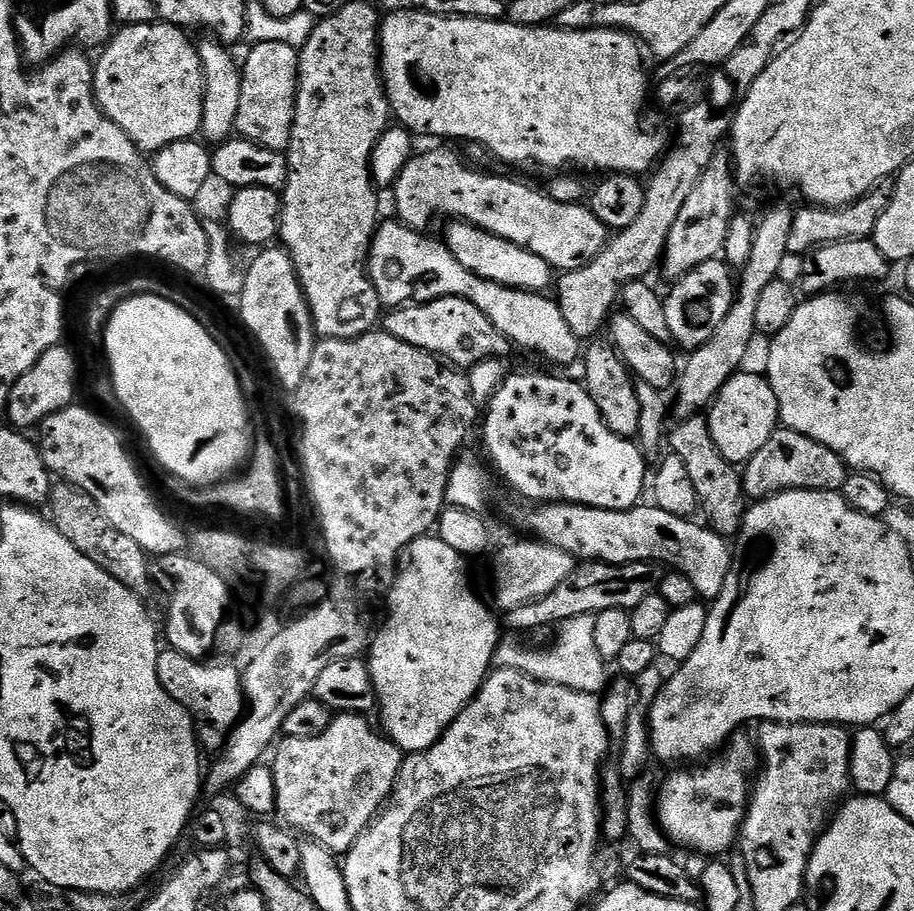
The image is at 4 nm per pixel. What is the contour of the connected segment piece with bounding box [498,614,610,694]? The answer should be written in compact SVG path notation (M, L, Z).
M589 614L559 625L556 641L552 648L519 648L516 644L501 643L498 649L498 664L501 668L513 668L533 676L535 680L545 680L551 684L561 684L579 692L600 694L609 687L606 661L594 646L594 622L596 616Z

